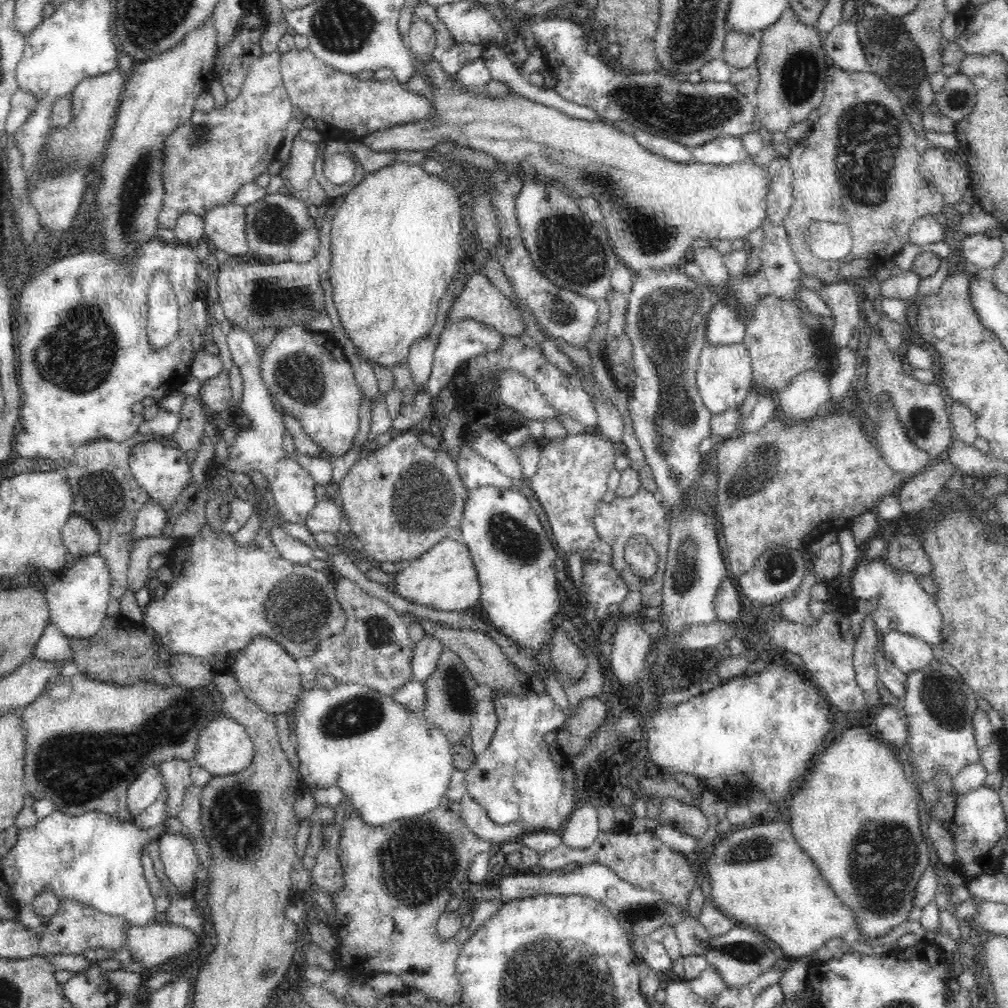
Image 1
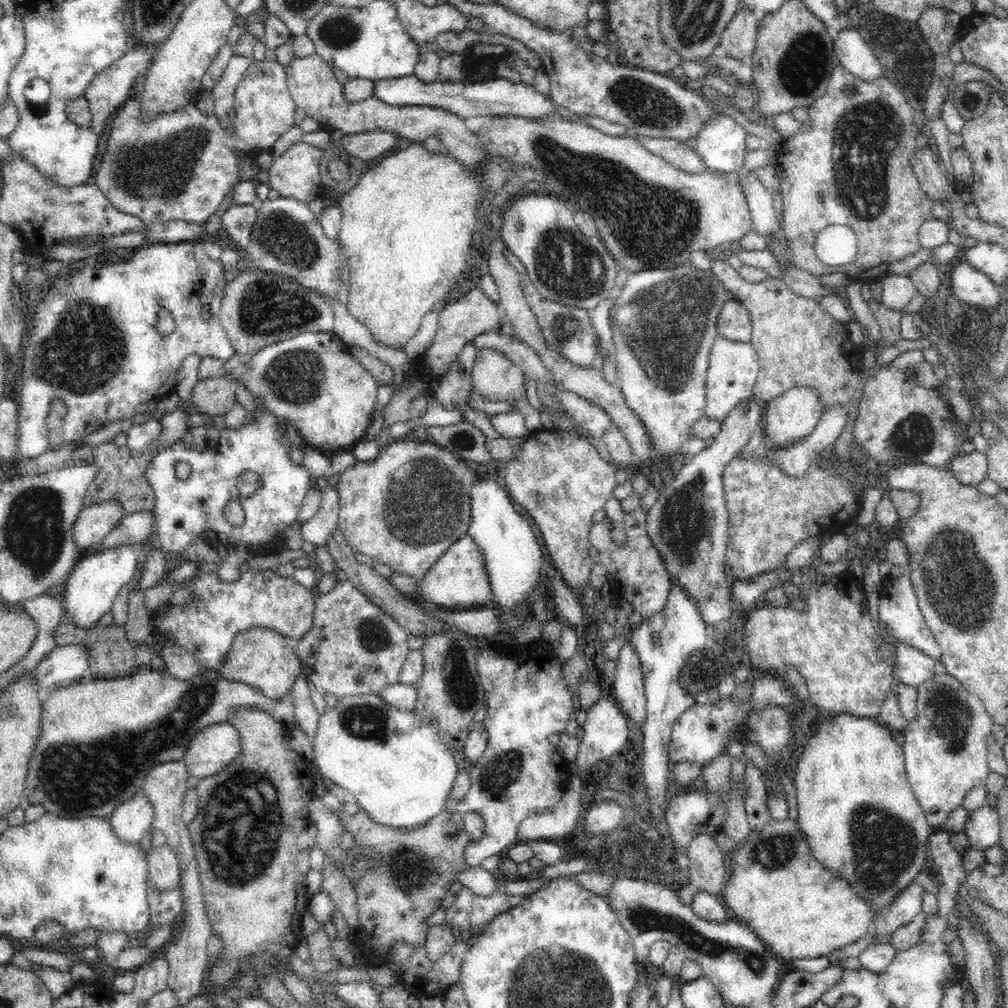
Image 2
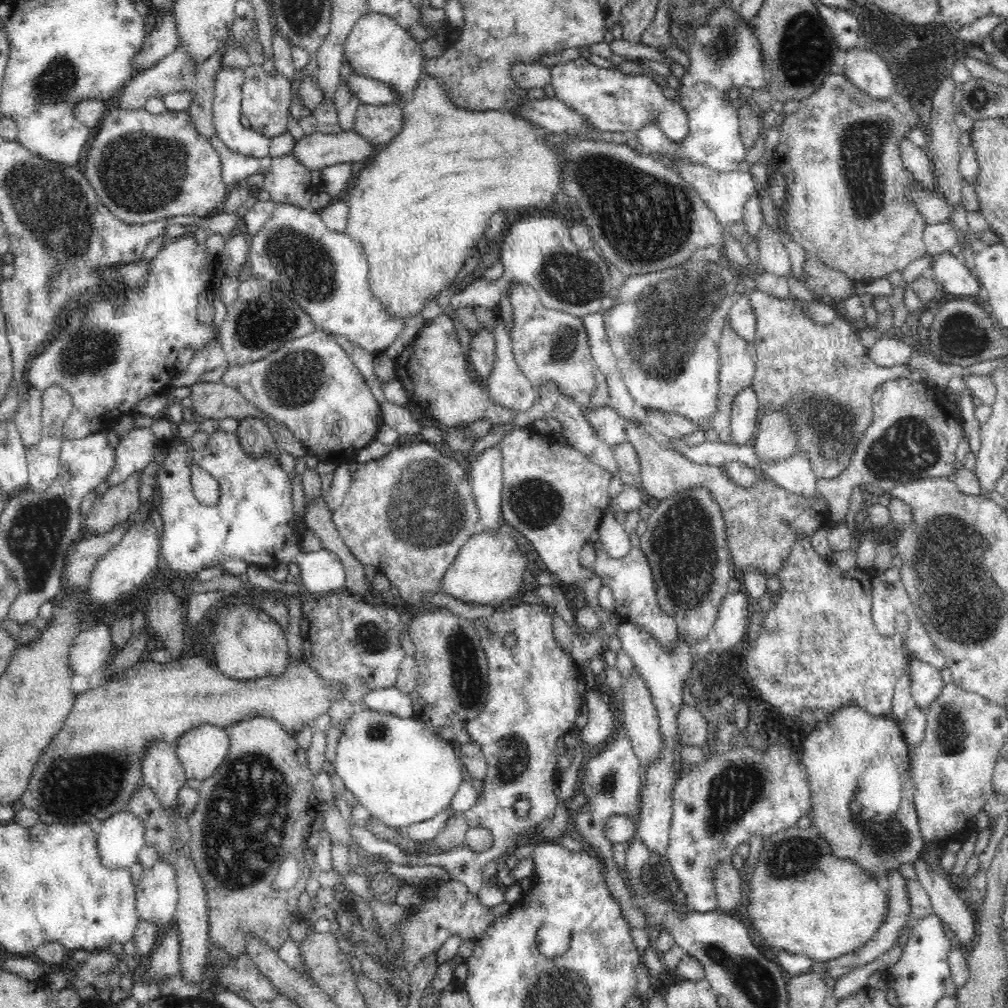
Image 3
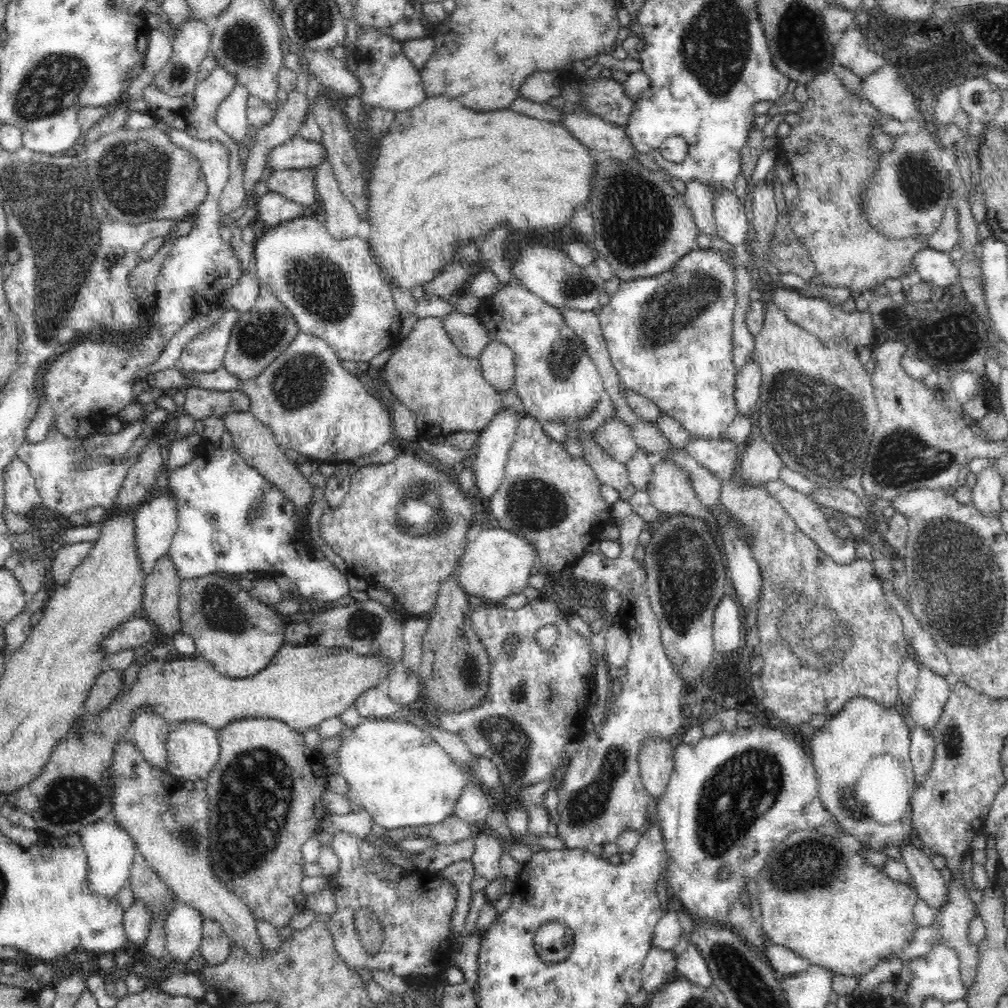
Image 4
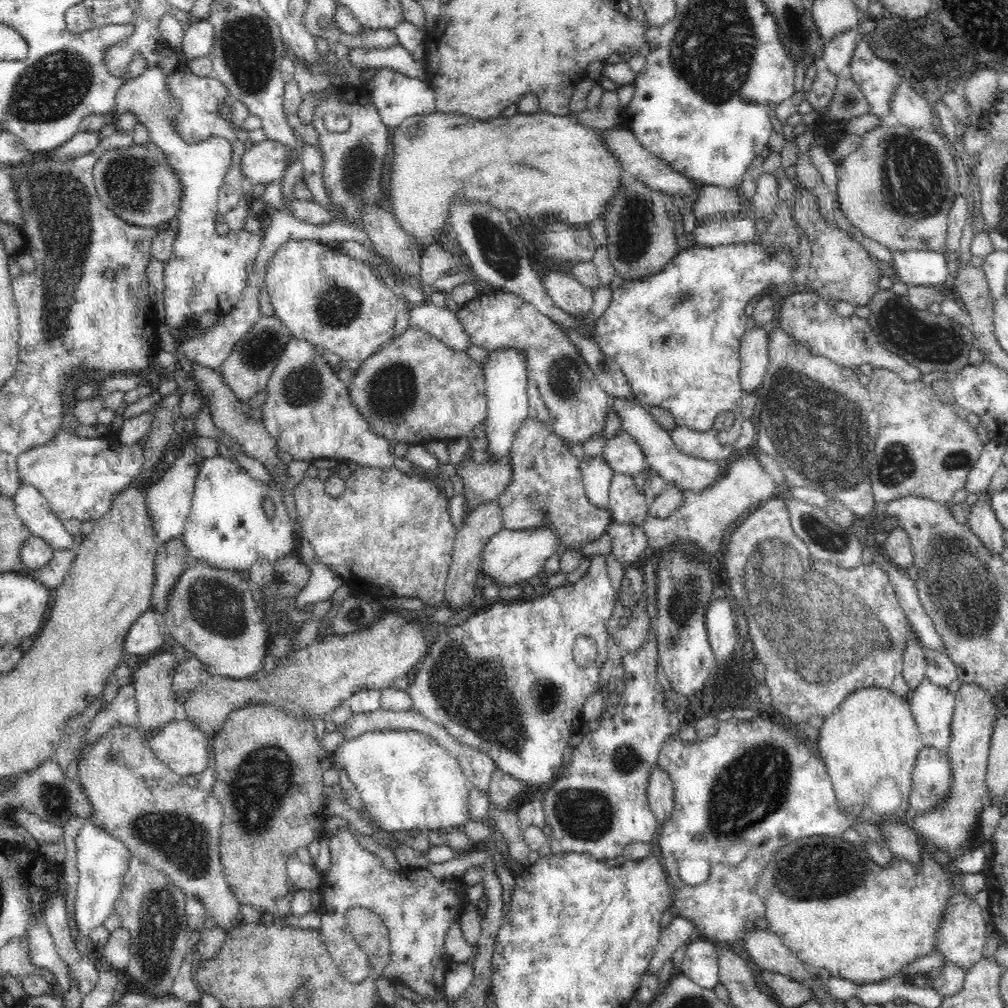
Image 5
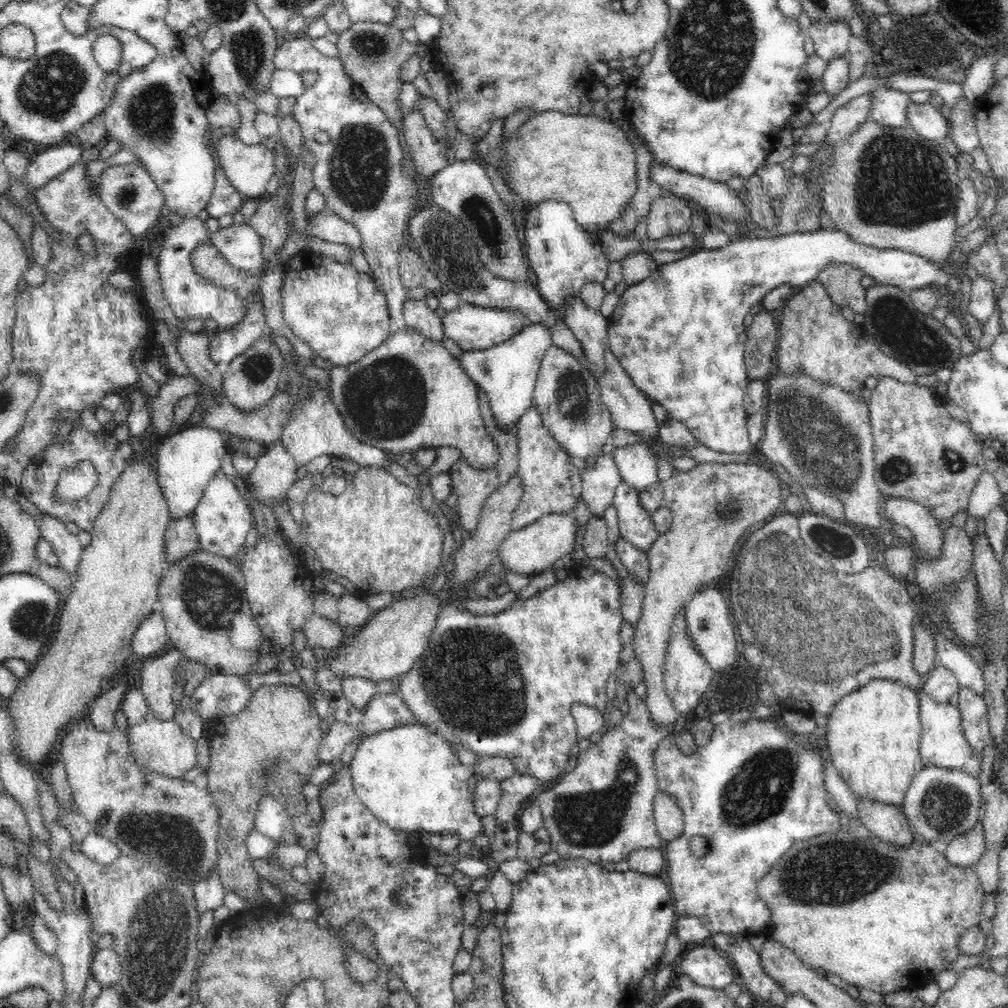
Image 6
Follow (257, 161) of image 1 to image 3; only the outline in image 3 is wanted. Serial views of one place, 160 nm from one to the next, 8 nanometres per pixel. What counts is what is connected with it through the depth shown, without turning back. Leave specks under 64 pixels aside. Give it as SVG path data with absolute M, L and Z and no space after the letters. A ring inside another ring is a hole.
M248 65L245 69L244 84L241 91L241 113L248 118L254 133L264 134L266 138L287 132L288 117L292 104L291 81L282 74L270 75L261 66ZM110 106L84 158L84 175L92 182L100 202L126 223L151 223L170 217L213 217L229 191L224 184L219 152L212 147L211 140L198 134L188 110L152 116L144 107Z

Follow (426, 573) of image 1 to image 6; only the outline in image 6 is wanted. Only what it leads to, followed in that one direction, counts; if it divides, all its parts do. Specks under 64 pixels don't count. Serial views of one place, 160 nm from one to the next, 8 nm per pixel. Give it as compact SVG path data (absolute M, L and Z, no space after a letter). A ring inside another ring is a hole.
M552 513L544 515L539 521L533 522L530 526L525 526L522 530L512 530L510 534L507 534L500 542L500 558L504 562L504 566L508 570L514 570L518 574L522 574L527 577L537 575L538 572L546 570L548 566L552 567L552 564L559 558L567 558L569 553L572 552L574 544L576 544L576 536L578 536L578 530L583 529L578 526L576 519L572 513Z

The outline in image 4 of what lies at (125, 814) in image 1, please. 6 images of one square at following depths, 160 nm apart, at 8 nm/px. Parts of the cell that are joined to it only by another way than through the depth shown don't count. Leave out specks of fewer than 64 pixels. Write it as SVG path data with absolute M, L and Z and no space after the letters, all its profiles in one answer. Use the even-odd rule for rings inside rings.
M284 645L272 658L271 665L259 674L248 678L232 679L219 674L213 664L196 658L174 660L162 663L153 661L138 671L137 679L125 691L118 692L116 698L102 707L97 713L84 713L81 716L80 732L72 729L60 743L54 747L50 758L41 767L40 774L25 784L18 792L7 796L7 804L19 808L36 819L39 831L52 836L72 834L82 830L83 826L110 817L114 789L110 781L110 770L114 764L116 747L127 742L127 735L133 728L136 712L149 708L160 716L161 720L172 726L184 721L199 722L213 730L220 731L232 721L245 718L271 718L284 722L298 734L317 728L324 720L340 716L366 690L378 686L382 678L390 677L399 667L388 669L386 661L378 657L354 657L346 653L345 648L332 648L331 652L320 645Z

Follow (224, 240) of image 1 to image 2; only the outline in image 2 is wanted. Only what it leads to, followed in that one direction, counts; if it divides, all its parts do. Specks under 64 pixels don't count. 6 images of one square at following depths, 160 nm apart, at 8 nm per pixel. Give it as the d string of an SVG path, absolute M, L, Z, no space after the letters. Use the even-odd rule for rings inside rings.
M256 204L231 205L221 217L221 229L236 242L235 249L245 251L250 247L253 223L257 216Z

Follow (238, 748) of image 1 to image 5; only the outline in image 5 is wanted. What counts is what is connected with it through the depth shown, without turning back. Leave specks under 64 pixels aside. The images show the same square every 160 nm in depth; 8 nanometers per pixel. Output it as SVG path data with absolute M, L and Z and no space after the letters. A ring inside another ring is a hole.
M175 719L156 728L148 738L145 738L145 744L153 750L156 758L165 765L168 765L176 774L186 777L189 774L197 775L208 766L208 758L212 757L210 749L210 736L204 734L192 722L186 719Z

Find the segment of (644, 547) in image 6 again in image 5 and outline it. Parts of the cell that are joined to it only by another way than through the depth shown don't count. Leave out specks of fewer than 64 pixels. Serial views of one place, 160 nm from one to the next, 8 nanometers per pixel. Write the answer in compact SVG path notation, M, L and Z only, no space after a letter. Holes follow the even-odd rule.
M614 472L610 484L609 504L606 508L614 522L622 524L635 524L642 527L649 507L646 505L644 495L640 494L634 485L630 474Z

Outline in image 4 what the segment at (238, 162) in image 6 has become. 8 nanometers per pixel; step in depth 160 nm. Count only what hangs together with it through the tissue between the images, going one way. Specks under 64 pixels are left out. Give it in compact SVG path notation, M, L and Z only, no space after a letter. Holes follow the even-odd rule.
M294 136L268 154L268 166L274 172L288 168L318 168L328 161L329 152L323 143Z

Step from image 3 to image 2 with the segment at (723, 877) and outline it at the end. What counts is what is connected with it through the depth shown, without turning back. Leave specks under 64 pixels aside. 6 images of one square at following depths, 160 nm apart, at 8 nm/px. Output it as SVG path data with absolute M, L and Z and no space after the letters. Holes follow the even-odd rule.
M705 832L696 834L686 850L689 857L688 884L680 887L680 901L686 906L691 906L692 896L696 892L706 892L716 896L720 888L724 888L726 880L725 862L727 855L723 853L714 837Z

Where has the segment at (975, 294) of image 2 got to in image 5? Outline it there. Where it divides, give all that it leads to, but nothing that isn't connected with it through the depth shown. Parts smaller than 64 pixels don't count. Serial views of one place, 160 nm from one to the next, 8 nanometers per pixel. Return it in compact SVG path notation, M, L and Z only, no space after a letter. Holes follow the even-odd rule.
M892 251L892 267L902 284L942 285L950 281L946 254L938 251Z

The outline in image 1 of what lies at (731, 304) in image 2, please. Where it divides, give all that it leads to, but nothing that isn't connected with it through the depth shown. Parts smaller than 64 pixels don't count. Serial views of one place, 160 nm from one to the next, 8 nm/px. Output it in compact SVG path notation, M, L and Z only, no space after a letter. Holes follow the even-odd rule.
M720 300L712 306L708 314L706 342L713 345L742 343L746 328L747 322L740 320L736 309L728 306L724 300Z

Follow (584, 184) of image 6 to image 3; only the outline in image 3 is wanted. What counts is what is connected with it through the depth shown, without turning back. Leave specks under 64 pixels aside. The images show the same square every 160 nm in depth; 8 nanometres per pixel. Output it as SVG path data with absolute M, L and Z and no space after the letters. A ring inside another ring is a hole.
M424 71L418 78L412 100L402 104L401 108L405 116L403 133L398 134L384 150L374 156L374 160L370 164L361 170L358 174L358 180L356 180L356 188L352 188L350 196L348 196L350 214L348 214L348 222L345 224L345 233L360 242L368 265L366 280L369 285L369 292L372 292L372 296L381 302L383 312L391 320L405 320L414 314L421 313L428 300L436 299L442 290L452 288L456 274L464 268L465 261L473 255L473 248L482 238L492 214L496 214L500 210L504 210L506 214L526 214L530 210L559 210L554 202L554 194L560 192L561 186L561 182L558 182L556 155L550 153L550 147L542 141L544 133L547 132L512 112L462 109L448 98L449 96L445 93L443 86L438 84L435 75Z

